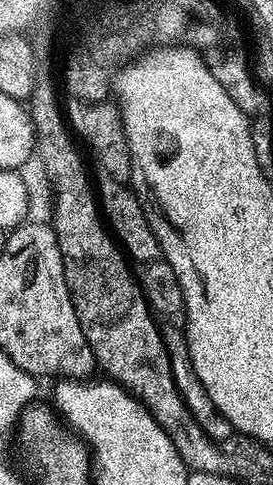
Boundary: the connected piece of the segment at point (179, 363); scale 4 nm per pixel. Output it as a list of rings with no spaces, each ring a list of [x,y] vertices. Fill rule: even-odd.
[[[165,260],[143,263],[136,274],[146,297],[146,302],[151,306],[154,319],[159,323],[159,330],[165,342],[166,351],[173,368],[173,378],[176,380],[177,390],[186,404],[189,402],[206,402],[206,406],[214,406],[211,397],[204,392],[204,386],[200,384],[199,378],[195,376],[192,368],[191,356],[188,352],[185,323],[185,298],[183,290],[176,278],[175,270]]]

